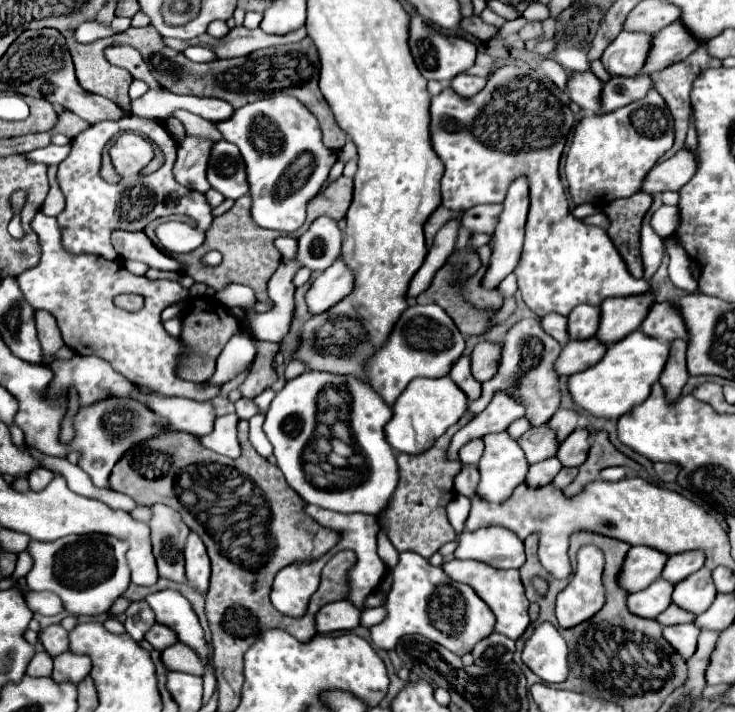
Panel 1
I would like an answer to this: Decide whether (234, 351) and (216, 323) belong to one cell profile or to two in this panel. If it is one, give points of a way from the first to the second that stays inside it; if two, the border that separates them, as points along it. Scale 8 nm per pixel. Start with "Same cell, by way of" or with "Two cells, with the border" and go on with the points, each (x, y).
Two cells, with the border (205, 383), (214, 375), (218, 357), (223, 353), (224, 347), (232, 340), (232, 337), (243, 332), (243, 325)

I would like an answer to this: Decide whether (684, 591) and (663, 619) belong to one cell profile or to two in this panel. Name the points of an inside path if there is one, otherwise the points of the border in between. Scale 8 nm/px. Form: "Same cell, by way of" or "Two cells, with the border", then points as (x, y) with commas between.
Two cells, with the border (671, 604), (677, 605), (678, 607), (680, 607), (680, 609), (685, 609), (690, 613), (695, 613), (697, 616)

